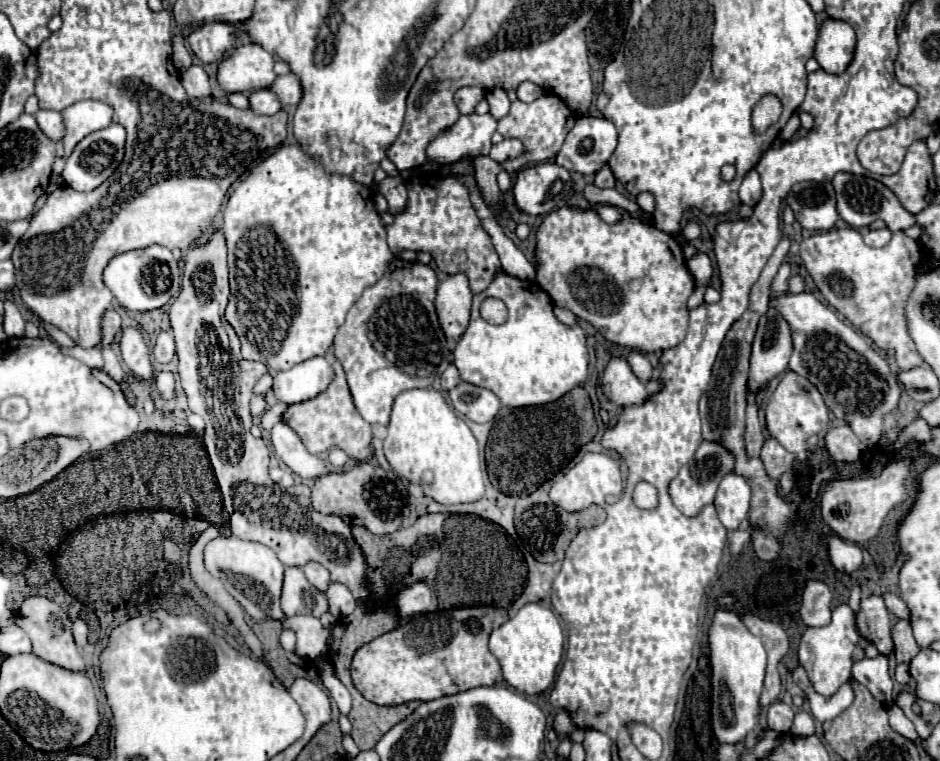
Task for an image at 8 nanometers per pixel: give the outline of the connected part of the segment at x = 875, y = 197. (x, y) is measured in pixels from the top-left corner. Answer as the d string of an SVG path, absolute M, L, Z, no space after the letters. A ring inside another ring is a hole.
M836 174L832 184L836 190L838 214L852 228L864 228L874 220L882 220L890 232L902 232L916 224L916 218L902 208L896 194L878 180L872 180L872 178L866 180L866 176L856 176L856 174Z

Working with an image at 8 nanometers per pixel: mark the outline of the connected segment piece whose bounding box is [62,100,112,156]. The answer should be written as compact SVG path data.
M82 100L64 108L62 118L66 128L66 134L62 136L62 144L66 150L64 154L68 156L74 150L76 142L80 142L84 136L112 124L112 108L104 102Z

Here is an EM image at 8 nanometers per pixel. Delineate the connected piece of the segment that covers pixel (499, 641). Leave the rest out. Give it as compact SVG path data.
M548 594L546 600L542 602L528 602L526 606L520 606L514 614L510 614L512 606L508 610L509 620L506 624L498 626L496 630L492 630L490 634L490 652L498 658L500 666L502 666L502 674L504 674L504 680L516 688L518 692L522 694L540 694L544 692L552 682L554 682L554 676L556 676L556 666L560 664L560 658L562 658L562 650L564 650L564 634L562 634L562 628L560 628L560 622L558 618L554 616L553 609L551 607L551 599Z

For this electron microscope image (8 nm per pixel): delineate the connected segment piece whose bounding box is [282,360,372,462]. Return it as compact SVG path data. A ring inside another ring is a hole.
M338 360L334 362L334 372L336 372L336 376L324 392L320 392L312 400L288 406L288 410L284 412L282 418L302 438L302 442L310 454L320 454L320 452L326 452L330 448L340 448L352 460L362 462L370 454L372 430L370 430L370 424L358 414L358 410L352 404L352 396L350 396L348 384L346 384L346 376L344 376L342 364Z

